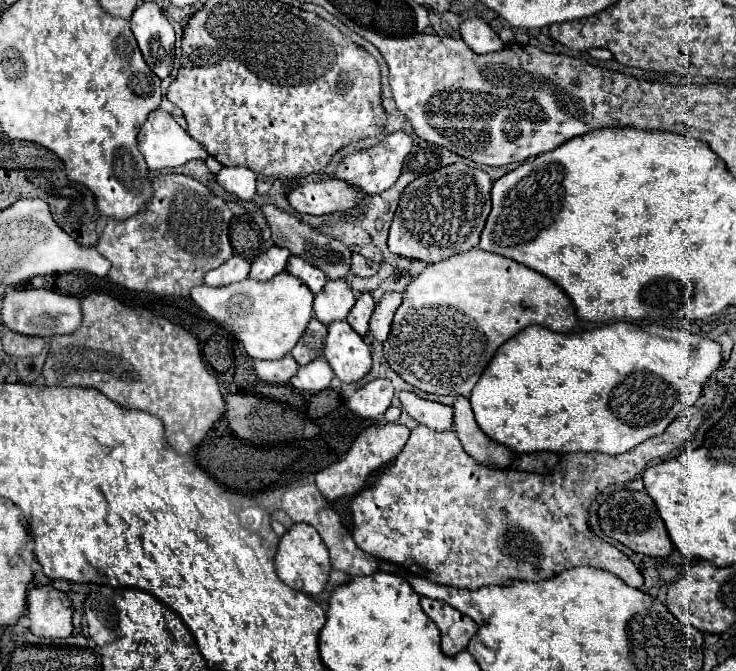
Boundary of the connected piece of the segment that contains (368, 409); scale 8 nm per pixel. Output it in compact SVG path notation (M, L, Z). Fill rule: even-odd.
M376 378L362 388L358 388L352 398L348 398L348 408L360 418L376 418L384 414L394 400L394 388L388 378Z

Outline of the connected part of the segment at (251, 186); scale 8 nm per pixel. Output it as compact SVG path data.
M242 166L222 167L217 174L218 183L242 200L252 200L256 192L256 174Z

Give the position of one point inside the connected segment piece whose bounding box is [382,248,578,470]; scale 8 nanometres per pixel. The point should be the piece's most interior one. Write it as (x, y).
(455, 315)

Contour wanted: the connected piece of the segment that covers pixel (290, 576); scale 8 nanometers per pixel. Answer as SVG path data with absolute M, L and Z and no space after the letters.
M292 524L286 534L282 536L282 542L278 544L278 552L274 556L274 566L276 566L276 574L278 578L304 594L316 596L324 590L328 574L330 574L330 558L328 558L328 548L322 542L320 534L308 526L308 524Z

